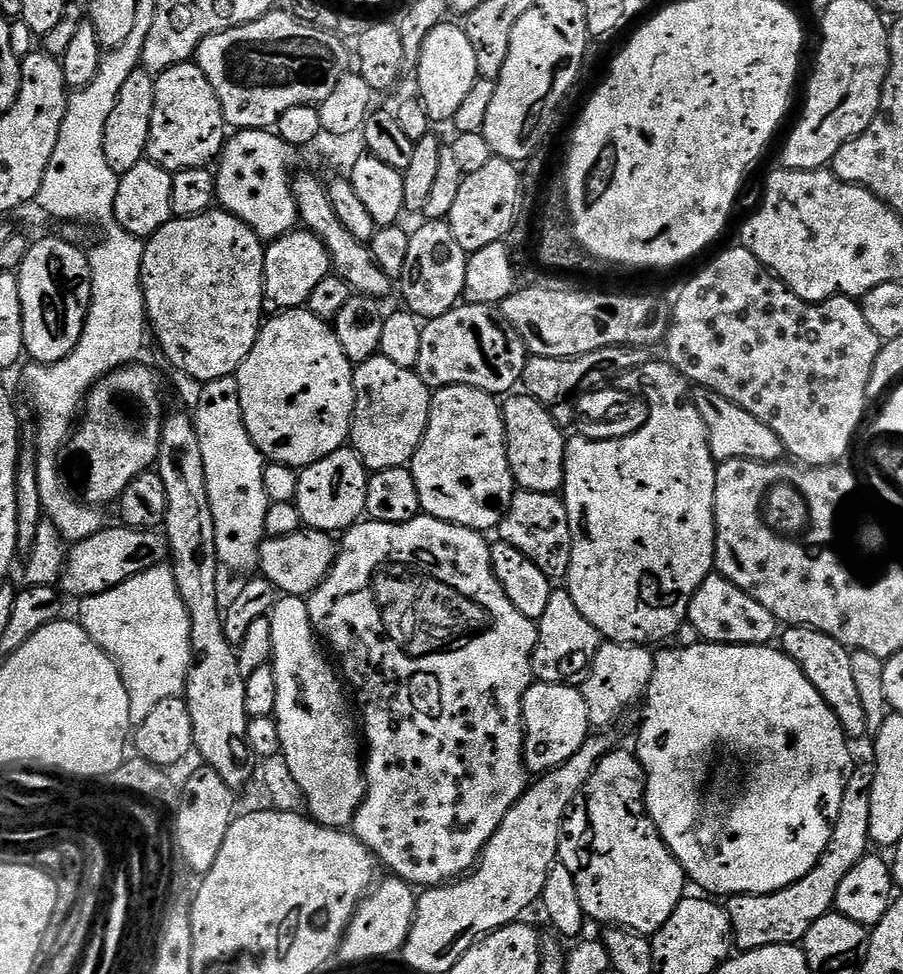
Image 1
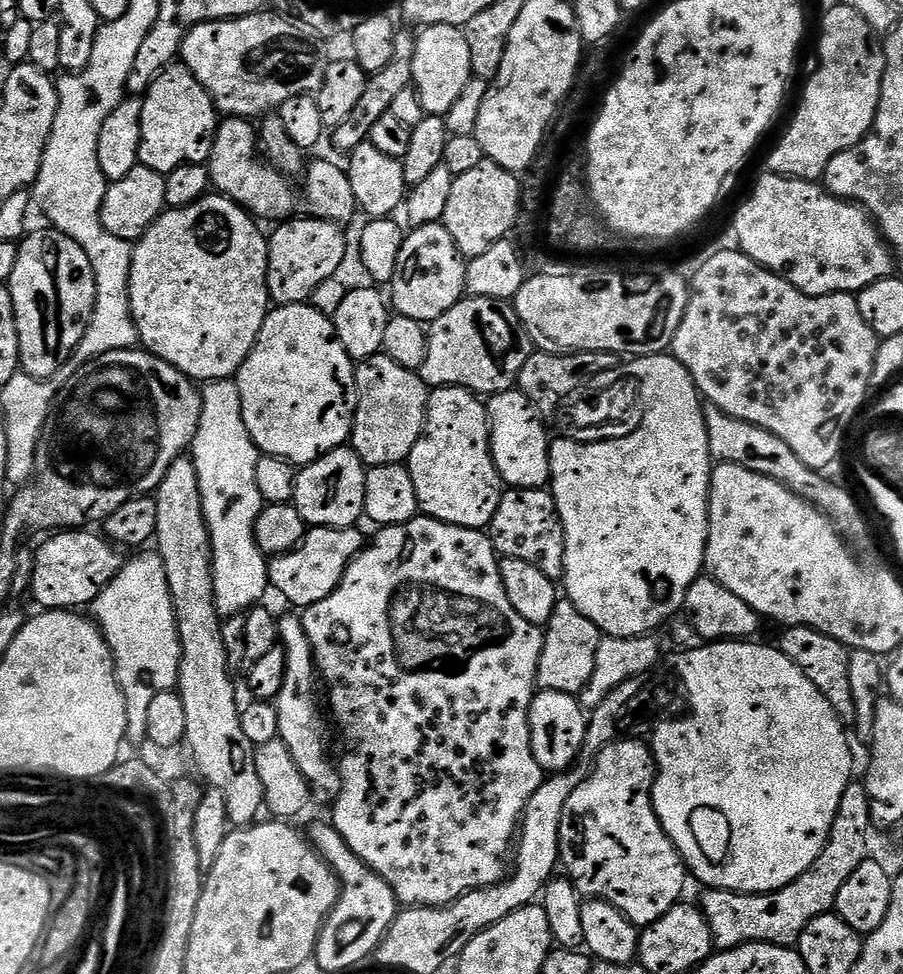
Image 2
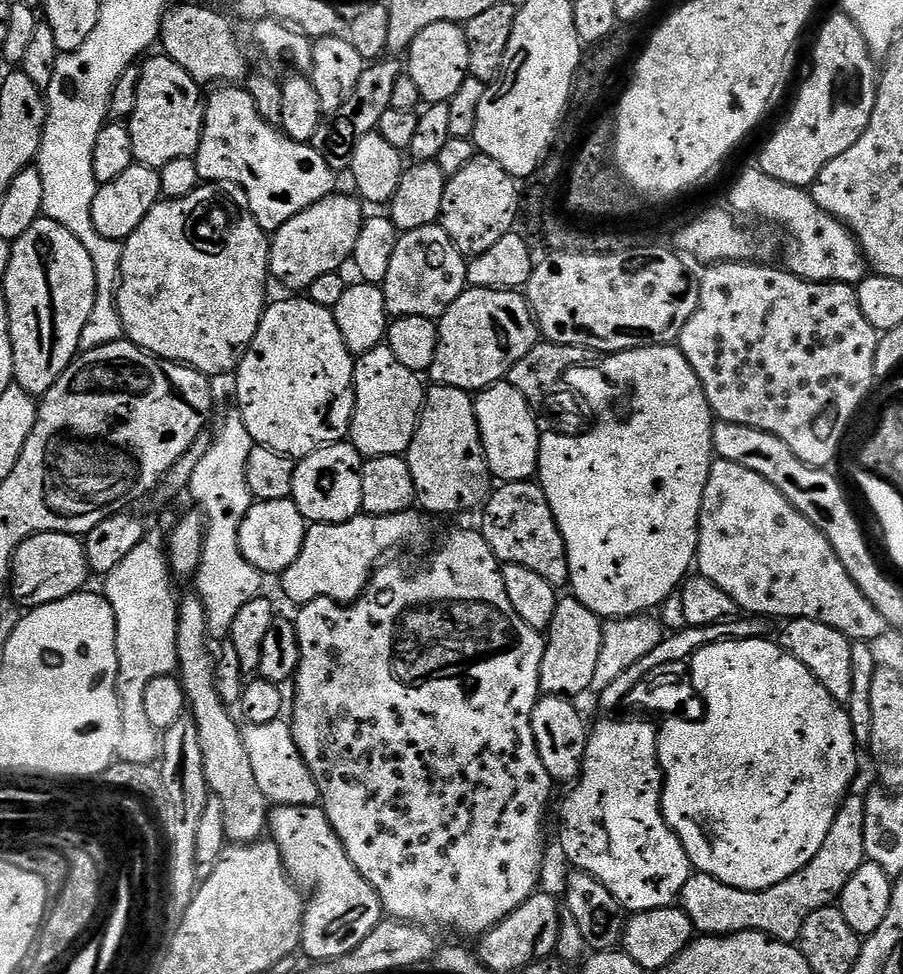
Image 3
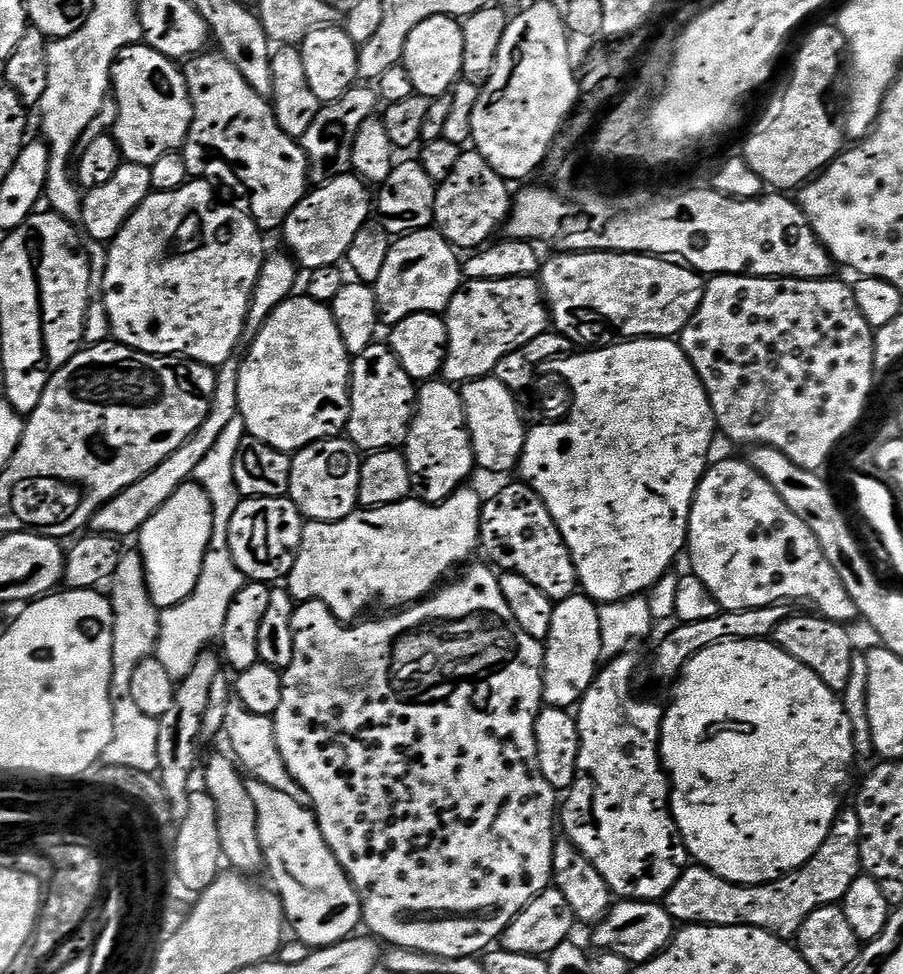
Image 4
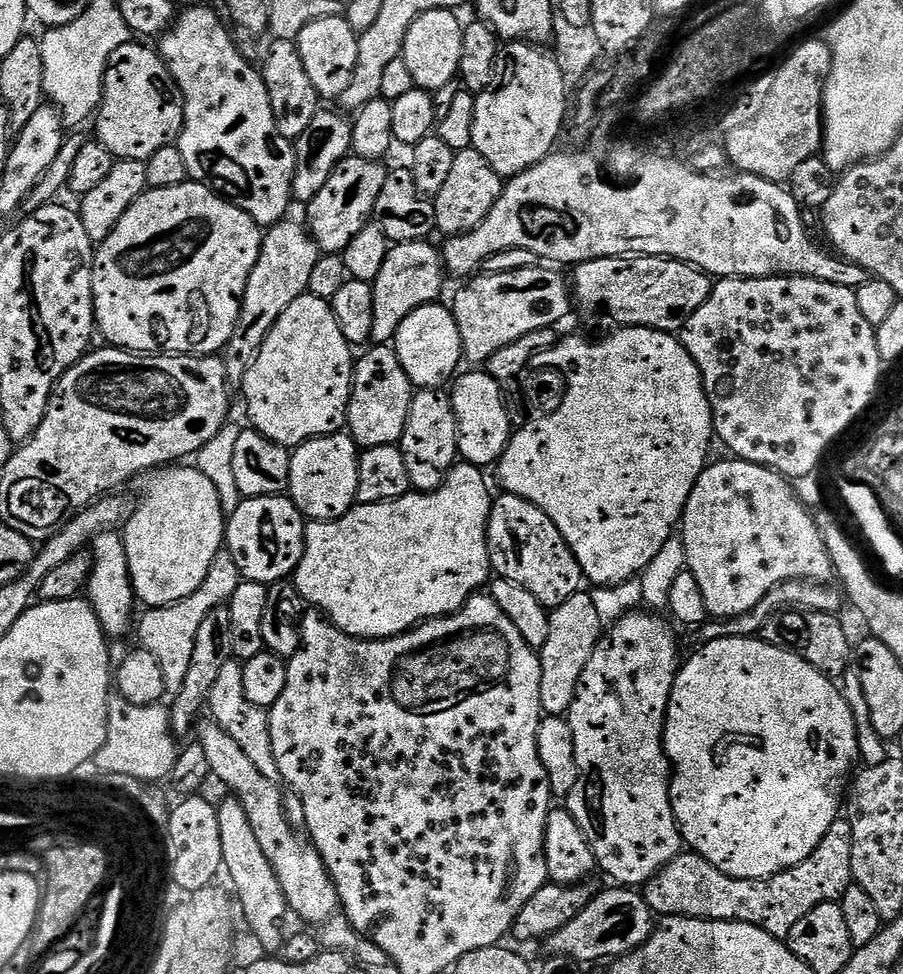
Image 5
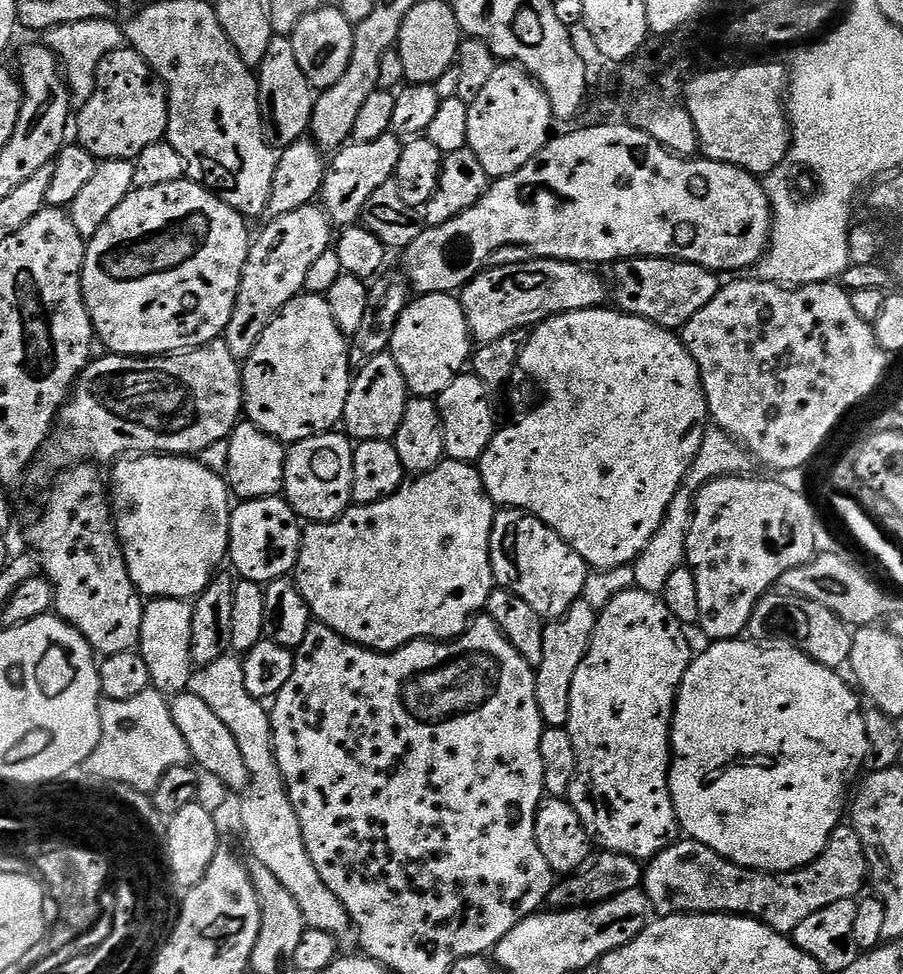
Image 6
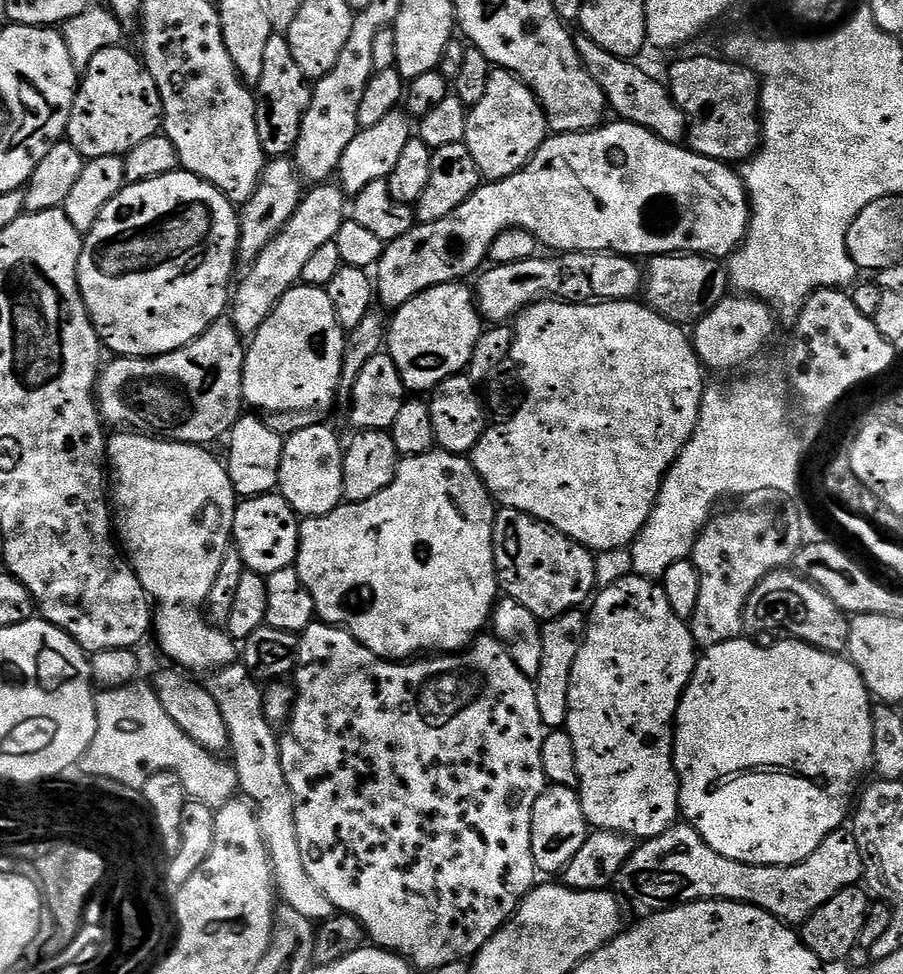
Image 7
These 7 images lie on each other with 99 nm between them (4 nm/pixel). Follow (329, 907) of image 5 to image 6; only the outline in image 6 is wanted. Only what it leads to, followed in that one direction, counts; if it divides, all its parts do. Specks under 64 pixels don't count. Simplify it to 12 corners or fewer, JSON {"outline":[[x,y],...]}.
{"outline":[[171,697],[195,767],[233,793],[248,786],[234,734],[202,698]]}

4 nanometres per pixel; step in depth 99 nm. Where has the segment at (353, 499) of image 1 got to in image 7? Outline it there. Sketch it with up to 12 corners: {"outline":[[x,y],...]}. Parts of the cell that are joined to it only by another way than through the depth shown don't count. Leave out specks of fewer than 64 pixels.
{"outline":[[327,423],[285,439],[278,492],[300,518],[344,500]]}

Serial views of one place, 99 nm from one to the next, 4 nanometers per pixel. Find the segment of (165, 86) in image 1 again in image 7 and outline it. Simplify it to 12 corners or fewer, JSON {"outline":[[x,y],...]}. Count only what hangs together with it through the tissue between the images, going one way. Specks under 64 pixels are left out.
{"outline":[[124,46],[83,69],[67,143],[127,156],[164,123],[158,86]]}

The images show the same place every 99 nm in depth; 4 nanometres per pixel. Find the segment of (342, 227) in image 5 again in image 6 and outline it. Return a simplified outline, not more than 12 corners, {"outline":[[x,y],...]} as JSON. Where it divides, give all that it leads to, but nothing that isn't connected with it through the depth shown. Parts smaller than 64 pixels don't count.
{"outline":[[401,137],[349,142],[331,157],[319,199],[352,226],[395,177]]}

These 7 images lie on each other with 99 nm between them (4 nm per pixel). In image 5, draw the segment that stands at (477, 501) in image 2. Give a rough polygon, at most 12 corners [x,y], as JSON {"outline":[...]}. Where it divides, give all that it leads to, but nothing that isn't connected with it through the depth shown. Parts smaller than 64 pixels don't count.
{"outline":[[413,391],[398,447],[415,491],[458,462],[447,391]]}

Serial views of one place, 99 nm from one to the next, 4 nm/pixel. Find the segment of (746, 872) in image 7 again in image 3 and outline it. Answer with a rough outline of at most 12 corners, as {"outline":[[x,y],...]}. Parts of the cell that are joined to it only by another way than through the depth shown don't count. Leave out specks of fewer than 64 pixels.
{"outline":[[865,797],[822,850],[761,892],[693,871],[679,903],[705,936],[799,941],[866,862]]}

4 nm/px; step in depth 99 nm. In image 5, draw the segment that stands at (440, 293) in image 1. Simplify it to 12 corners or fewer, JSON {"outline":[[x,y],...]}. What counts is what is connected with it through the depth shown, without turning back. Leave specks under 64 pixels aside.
{"outline":[[427,239],[392,244],[371,281],[371,343],[435,304],[446,269]]}

